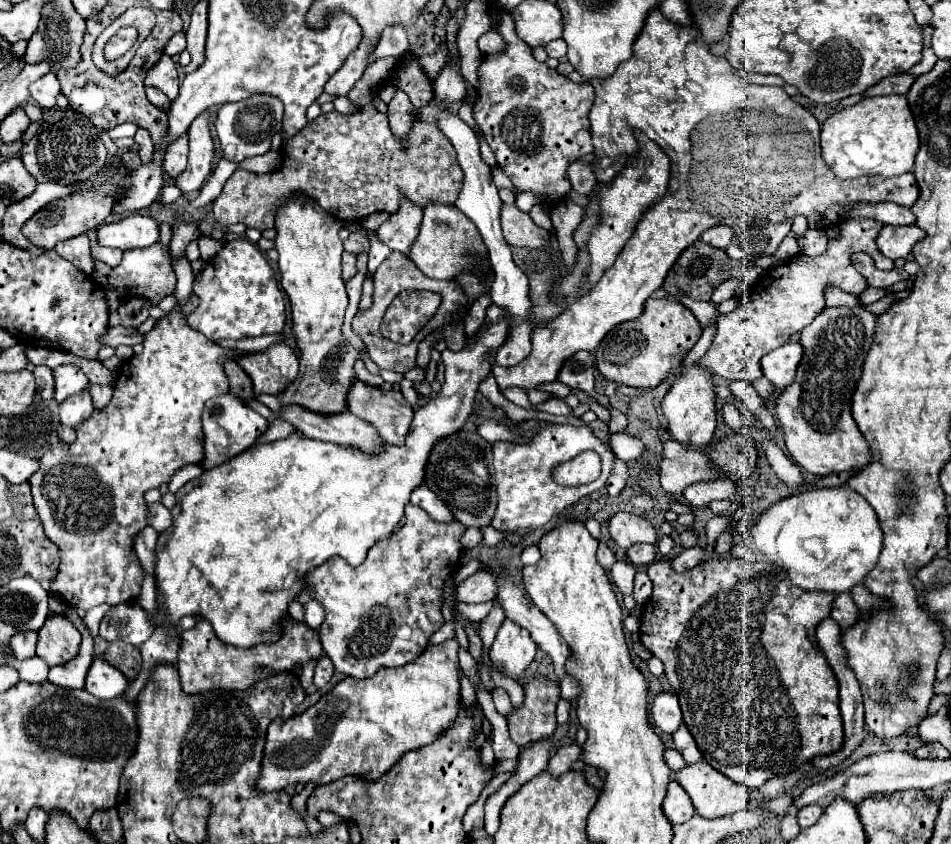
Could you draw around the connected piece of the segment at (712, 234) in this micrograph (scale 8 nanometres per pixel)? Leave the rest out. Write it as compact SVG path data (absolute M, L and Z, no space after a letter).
M716 225L716 227L710 227L708 231L704 231L700 235L700 239L706 243L706 245L712 245L712 247L718 247L718 249L726 249L732 241L732 235L734 231L726 225Z

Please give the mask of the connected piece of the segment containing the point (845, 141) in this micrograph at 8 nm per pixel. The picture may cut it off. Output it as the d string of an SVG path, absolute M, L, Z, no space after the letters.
M906 95L866 97L850 107L840 107L822 123L822 157L840 179L908 173L914 167L918 147L918 129Z

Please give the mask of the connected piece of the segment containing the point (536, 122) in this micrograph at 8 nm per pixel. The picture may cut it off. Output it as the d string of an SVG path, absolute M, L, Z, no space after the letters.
M492 11L492 27L504 37L506 49L504 53L486 55L478 69L478 99L474 103L474 119L482 133L486 135L488 145L492 147L500 169L512 179L518 191L530 191L544 201L562 201L568 191L568 165L574 163L580 155L592 153L592 139L590 139L590 121L588 113L594 103L594 89L590 83L574 83L564 75L558 75L556 69L550 71L546 63L538 63L532 55L532 49L518 39L514 31L512 15L506 11Z

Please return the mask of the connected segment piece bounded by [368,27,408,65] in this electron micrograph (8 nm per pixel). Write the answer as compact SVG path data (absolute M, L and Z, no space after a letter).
M388 27L382 37L380 37L380 43L374 50L372 55L368 59L368 65L374 63L380 58L388 56L402 55L404 49L408 49L408 37L406 37L406 31L404 27Z

